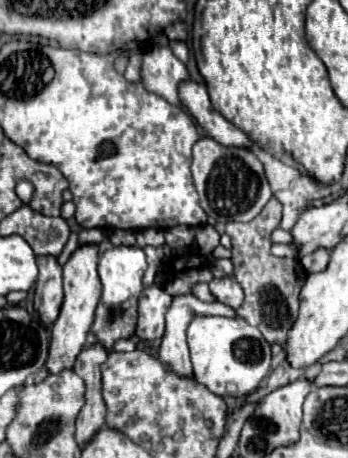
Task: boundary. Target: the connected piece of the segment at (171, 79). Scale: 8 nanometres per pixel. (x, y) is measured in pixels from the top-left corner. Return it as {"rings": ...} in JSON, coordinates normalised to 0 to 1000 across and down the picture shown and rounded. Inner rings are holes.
{"rings":[[[443,100],[408,131],[408,183],[420,197],[466,210],[494,231],[523,231],[511,192],[546,175],[540,148],[494,118],[489,100]]]}

